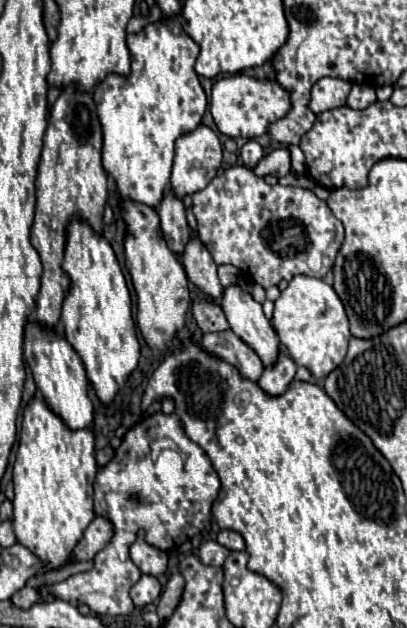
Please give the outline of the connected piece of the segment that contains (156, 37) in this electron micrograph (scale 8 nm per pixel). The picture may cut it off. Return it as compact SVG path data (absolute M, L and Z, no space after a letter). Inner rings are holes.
M172 18L168 22L150 22L142 32L128 36L128 50L132 58L132 72L128 78L118 78L110 74L104 82L100 82L92 98L96 102L98 118L104 132L104 146L102 146L102 166L108 176L114 180L118 196L122 200L132 200L146 204L150 208L158 208L170 182L172 160L174 160L174 142L190 134L202 122L206 112L206 94L200 86L198 74L194 72L194 64L198 58L198 44L182 30L180 18Z

